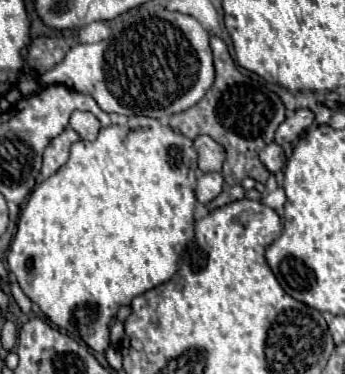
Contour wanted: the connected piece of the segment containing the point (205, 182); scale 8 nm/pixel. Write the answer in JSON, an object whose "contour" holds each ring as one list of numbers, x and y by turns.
{"contour":[[207,172,207,174,201,174,199,180,197,180,197,200,207,204,211,202,213,198,219,196,219,192,223,190,223,176,219,172]]}

